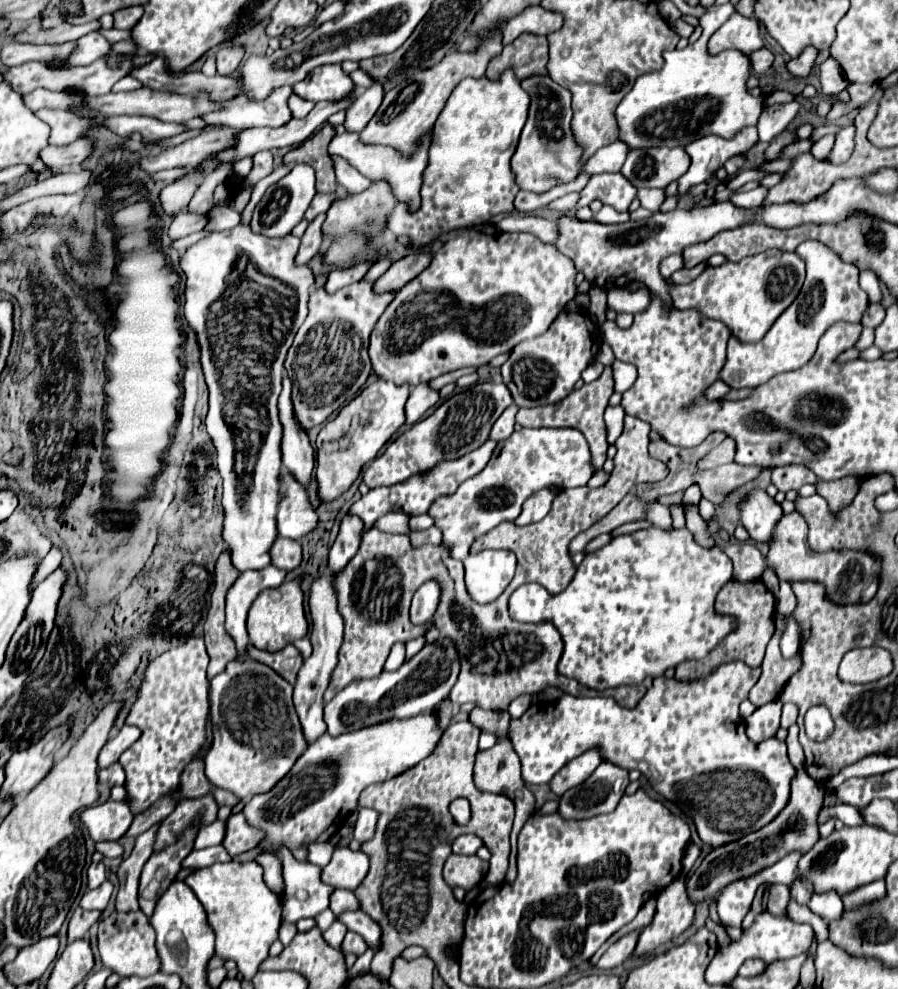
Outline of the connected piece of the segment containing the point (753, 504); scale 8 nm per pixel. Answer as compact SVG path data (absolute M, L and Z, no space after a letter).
M763 488L751 490L739 502L741 522L747 528L749 536L757 542L771 540L771 530L781 514L781 504L777 504L775 498L771 498Z

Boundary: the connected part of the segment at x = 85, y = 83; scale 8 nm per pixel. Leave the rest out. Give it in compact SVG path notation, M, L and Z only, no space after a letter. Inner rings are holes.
M95 60L89 66L75 66L75 68L49 68L49 66L41 64L41 62L29 62L29 64L21 64L17 68L11 68L11 70L3 72L3 78L9 80L13 84L13 88L17 92L23 92L23 94L29 94L29 92L33 92L37 88L49 88L49 90L81 90L81 92L85 92L89 96L103 96L103 94L111 92L113 84L119 78L127 76L131 68L133 68L133 64L125 62L121 68L111 70L103 60Z

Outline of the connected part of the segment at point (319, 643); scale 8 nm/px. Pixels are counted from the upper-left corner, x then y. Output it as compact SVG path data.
M321 574L313 582L311 596L309 596L309 608L311 608L311 618L313 618L313 630L309 634L311 644L313 644L313 654L311 654L311 658L305 660L305 664L303 664L303 668L297 676L293 702L295 702L297 716L301 720L303 736L309 744L313 744L319 736L325 734L323 692L327 690L331 674L337 666L337 654L339 654L339 648L341 648L341 642L343 642L343 618L337 612L337 598L335 598L335 592L331 588L331 574Z

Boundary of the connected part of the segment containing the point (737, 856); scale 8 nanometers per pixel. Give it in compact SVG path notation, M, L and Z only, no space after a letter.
M797 770L793 782L791 782L791 798L787 802L787 806L779 812L779 816L763 830L753 832L751 836L743 836L735 842L723 844L713 848L703 862L699 864L699 868L695 868L689 876L687 876L687 896L693 904L699 902L709 902L713 900L727 884L737 882L741 878L749 878L769 866L773 866L777 860L785 858L791 852L801 852L805 854L817 840L819 840L819 810L823 808L823 796L825 790L819 782L811 780L807 776L805 770Z

